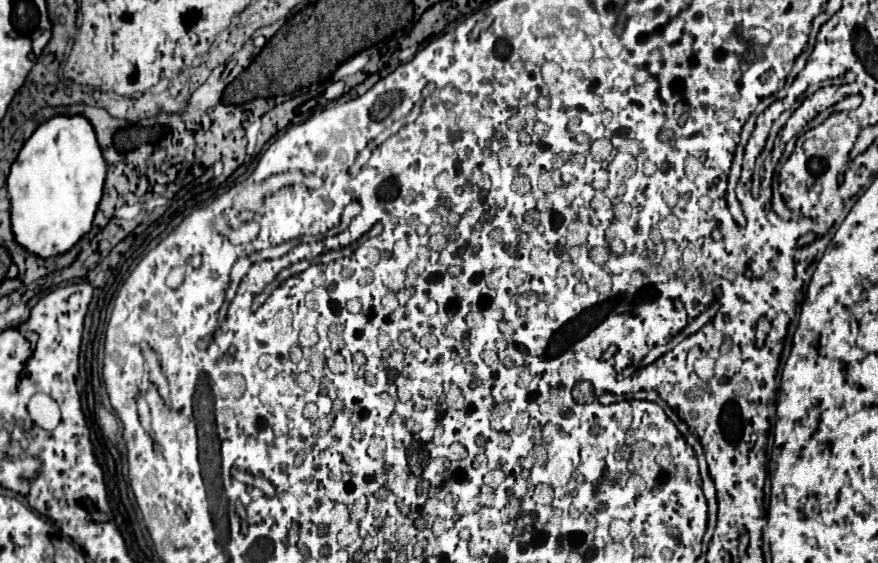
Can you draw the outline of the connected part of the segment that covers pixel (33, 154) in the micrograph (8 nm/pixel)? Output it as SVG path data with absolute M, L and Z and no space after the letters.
M52 116L24 142L8 176L12 232L28 252L50 258L68 252L90 228L102 198L106 160L84 116Z

